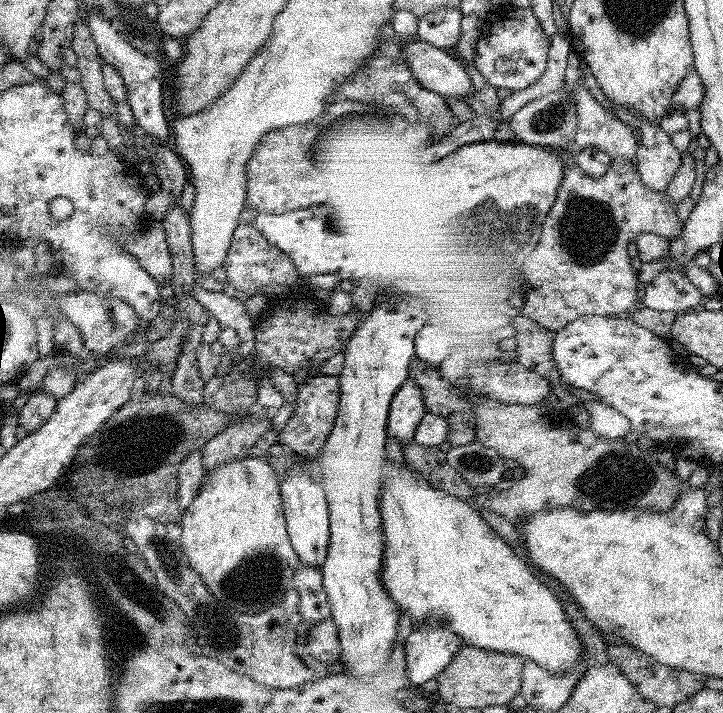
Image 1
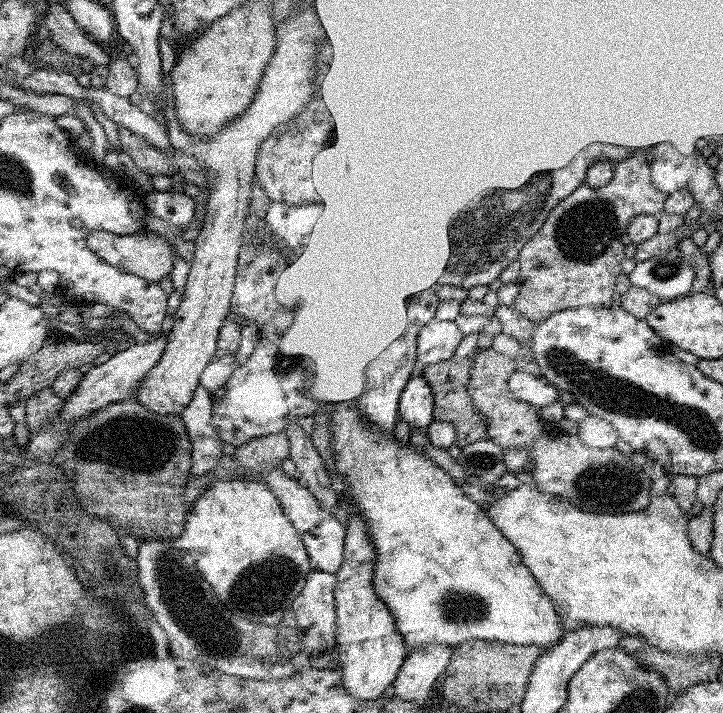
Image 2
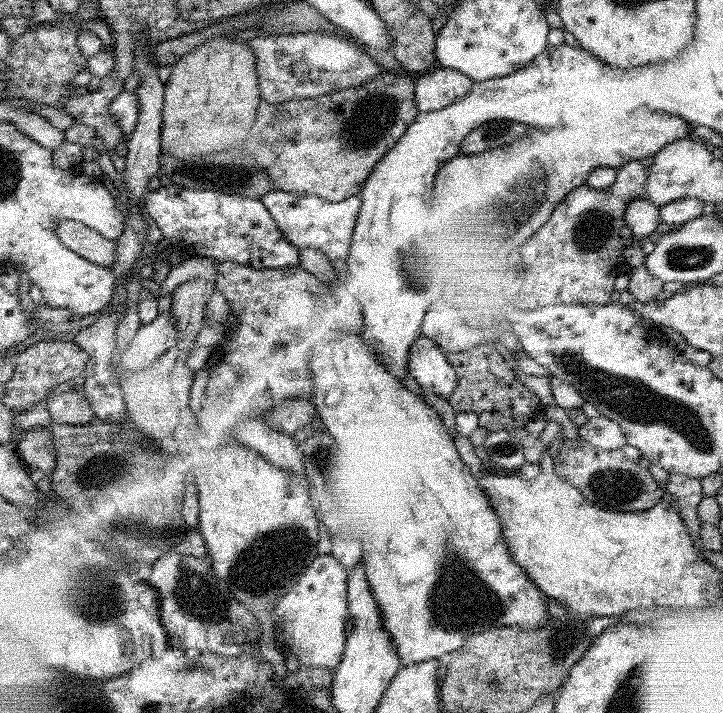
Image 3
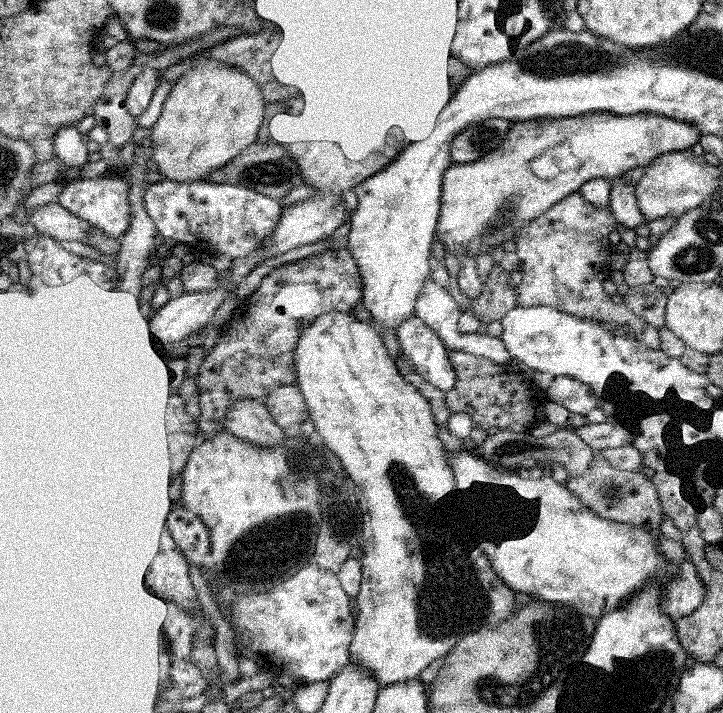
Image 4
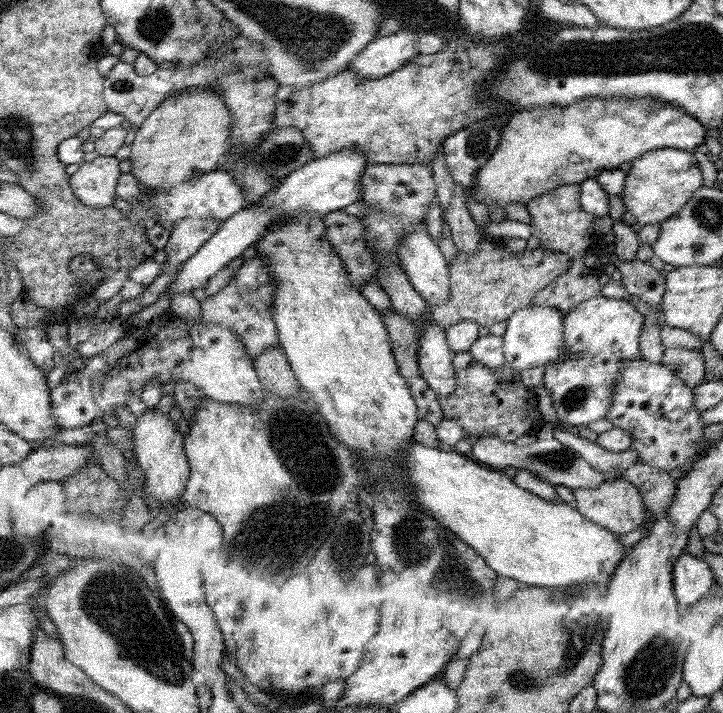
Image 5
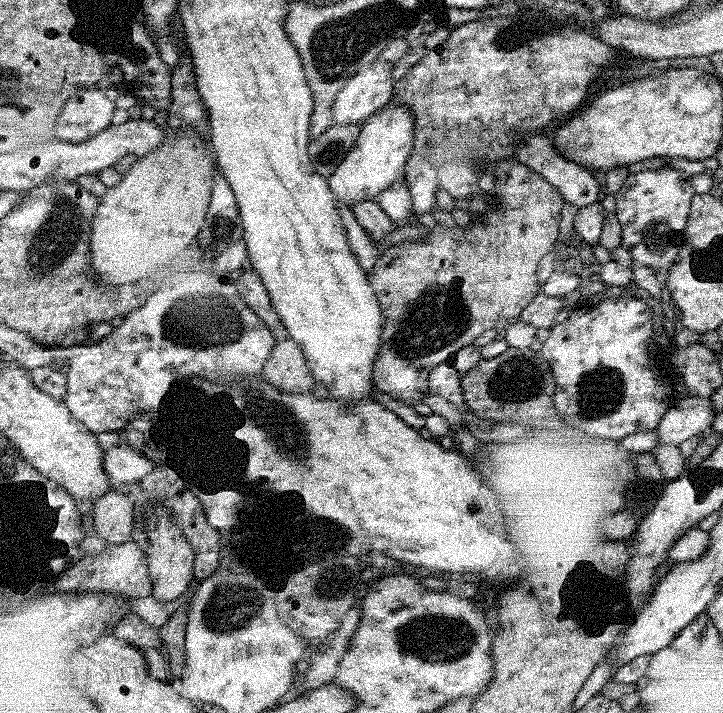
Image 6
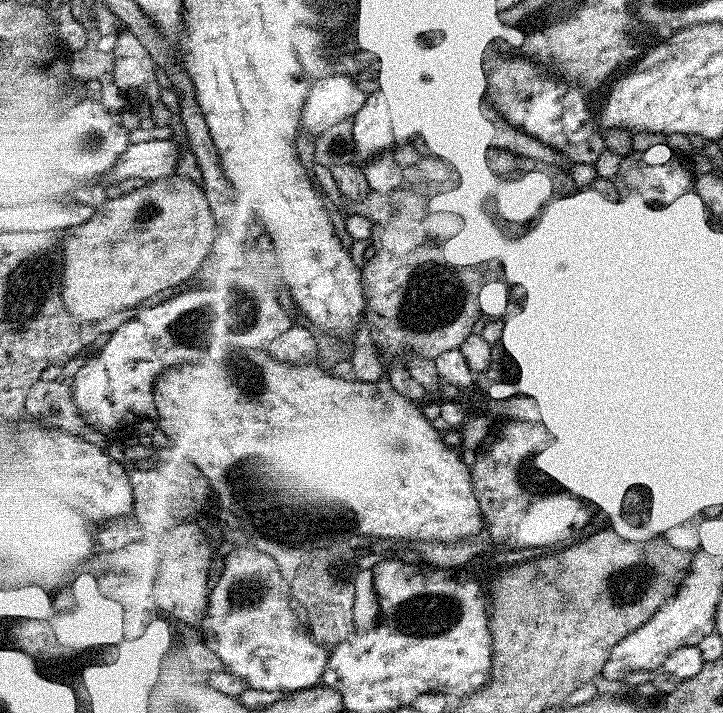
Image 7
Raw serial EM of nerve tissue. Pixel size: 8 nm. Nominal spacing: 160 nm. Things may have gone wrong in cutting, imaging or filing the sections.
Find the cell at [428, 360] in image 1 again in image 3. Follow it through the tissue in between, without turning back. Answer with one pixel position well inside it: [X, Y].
[443, 325]

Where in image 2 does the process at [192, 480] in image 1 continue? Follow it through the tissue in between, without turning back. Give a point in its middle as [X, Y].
[198, 418]

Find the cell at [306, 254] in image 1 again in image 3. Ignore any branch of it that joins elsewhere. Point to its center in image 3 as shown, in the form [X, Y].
[306, 222]

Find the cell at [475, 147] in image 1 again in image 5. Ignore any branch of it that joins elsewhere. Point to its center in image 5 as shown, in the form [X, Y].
[540, 149]

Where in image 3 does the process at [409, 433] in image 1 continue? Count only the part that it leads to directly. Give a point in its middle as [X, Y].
[430, 370]

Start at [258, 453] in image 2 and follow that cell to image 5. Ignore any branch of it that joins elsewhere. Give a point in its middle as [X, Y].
[275, 372]

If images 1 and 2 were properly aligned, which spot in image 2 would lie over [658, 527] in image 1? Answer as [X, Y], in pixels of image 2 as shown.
[646, 531]

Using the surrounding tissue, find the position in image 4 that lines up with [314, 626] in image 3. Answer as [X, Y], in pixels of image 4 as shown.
[309, 630]

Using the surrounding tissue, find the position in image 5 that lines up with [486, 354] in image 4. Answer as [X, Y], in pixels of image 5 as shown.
[484, 360]

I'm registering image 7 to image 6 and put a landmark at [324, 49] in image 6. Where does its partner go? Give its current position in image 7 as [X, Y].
[317, 44]

